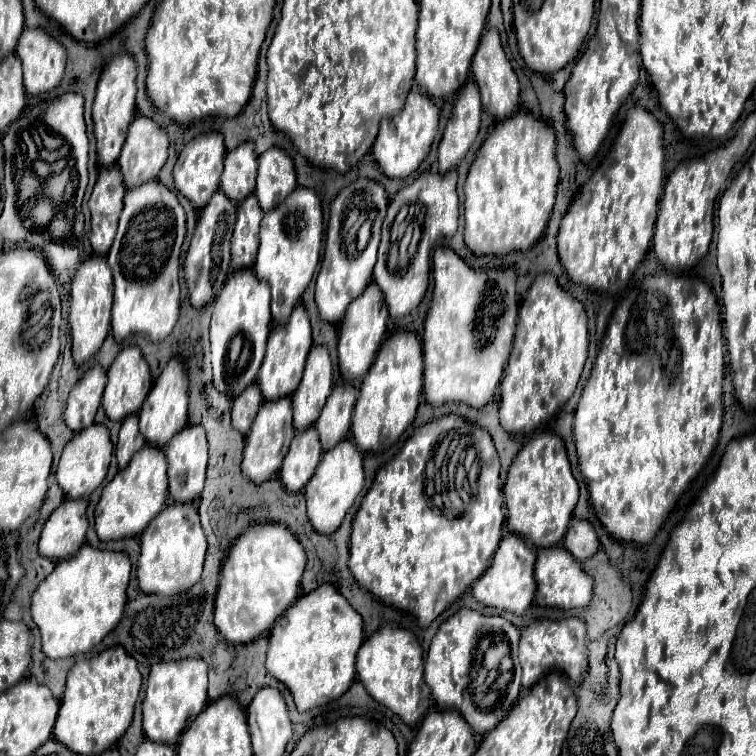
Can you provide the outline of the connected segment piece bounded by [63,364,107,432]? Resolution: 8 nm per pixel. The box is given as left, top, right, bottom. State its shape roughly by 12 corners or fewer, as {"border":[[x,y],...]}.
{"border":[[95,364],[71,390],[63,418],[73,432],[95,422],[105,370]]}

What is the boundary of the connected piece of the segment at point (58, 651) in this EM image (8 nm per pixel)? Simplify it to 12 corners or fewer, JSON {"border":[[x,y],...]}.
{"border":[[85,544],[31,596],[51,660],[89,652],[127,602],[125,552]]}

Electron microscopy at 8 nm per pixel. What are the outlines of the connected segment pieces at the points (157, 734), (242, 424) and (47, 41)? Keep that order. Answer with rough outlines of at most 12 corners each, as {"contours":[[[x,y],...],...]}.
{"contours":[[[201,658],[151,666],[143,732],[177,746],[207,706]],[[257,384],[233,400],[233,426],[247,436],[263,402]],[[25,28],[15,54],[29,94],[57,88],[65,48],[45,30]]]}

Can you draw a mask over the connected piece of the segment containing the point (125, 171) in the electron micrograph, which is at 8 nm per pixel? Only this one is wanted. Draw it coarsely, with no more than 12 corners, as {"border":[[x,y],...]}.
{"border":[[137,116],[117,166],[125,188],[155,180],[169,140],[151,118]]}

